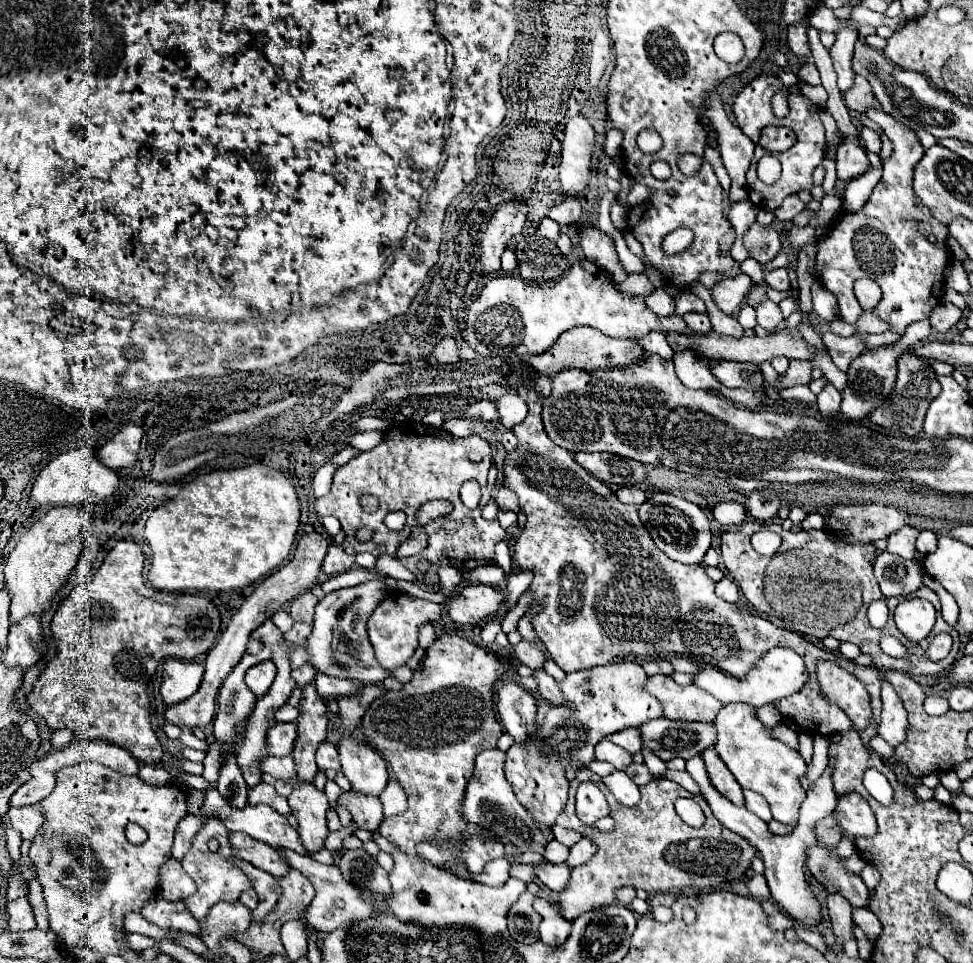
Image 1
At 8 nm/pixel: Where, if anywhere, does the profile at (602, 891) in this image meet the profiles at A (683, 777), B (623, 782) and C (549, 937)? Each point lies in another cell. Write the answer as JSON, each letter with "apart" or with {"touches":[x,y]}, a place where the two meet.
{"A":{"touches":[680,785]},"B":{"touches":[618,800]},"C":{"touches":[562,914]}}

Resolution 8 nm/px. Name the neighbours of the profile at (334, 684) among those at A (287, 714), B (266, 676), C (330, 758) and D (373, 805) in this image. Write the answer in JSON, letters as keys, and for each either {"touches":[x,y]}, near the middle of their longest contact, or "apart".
{"A":"apart","B":"apart","C":"apart","D":"apart"}

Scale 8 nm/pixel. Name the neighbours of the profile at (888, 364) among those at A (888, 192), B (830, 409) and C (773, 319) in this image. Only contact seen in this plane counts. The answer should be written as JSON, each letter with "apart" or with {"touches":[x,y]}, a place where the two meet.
{"A":{"touches":[911,323]},"B":{"touches":[840,403]},"C":"apart"}

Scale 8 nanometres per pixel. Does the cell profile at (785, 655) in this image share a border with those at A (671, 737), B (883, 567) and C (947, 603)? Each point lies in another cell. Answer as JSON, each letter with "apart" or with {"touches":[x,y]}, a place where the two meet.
{"A":"apart","B":"apart","C":"apart"}

